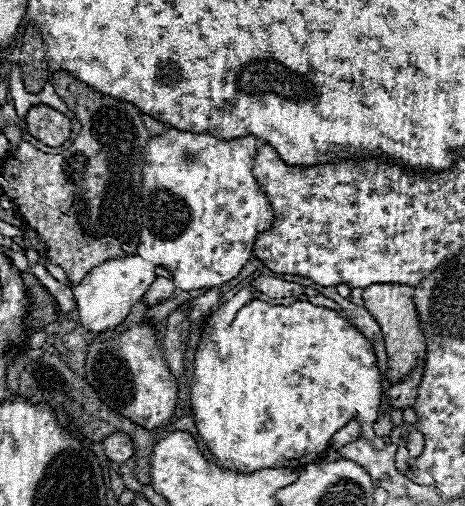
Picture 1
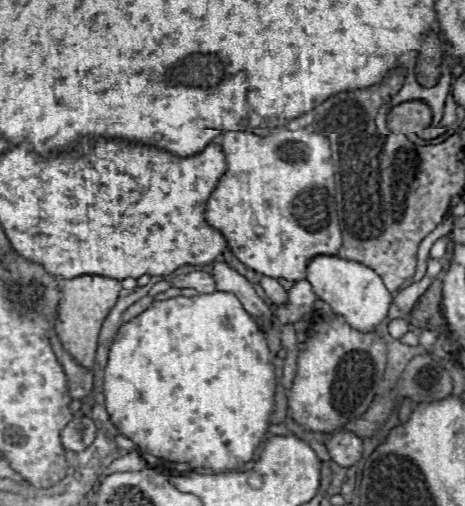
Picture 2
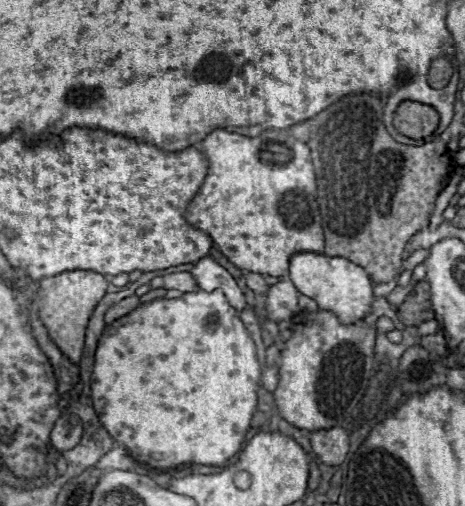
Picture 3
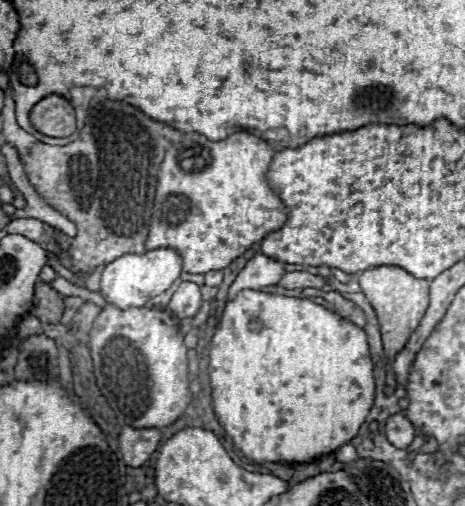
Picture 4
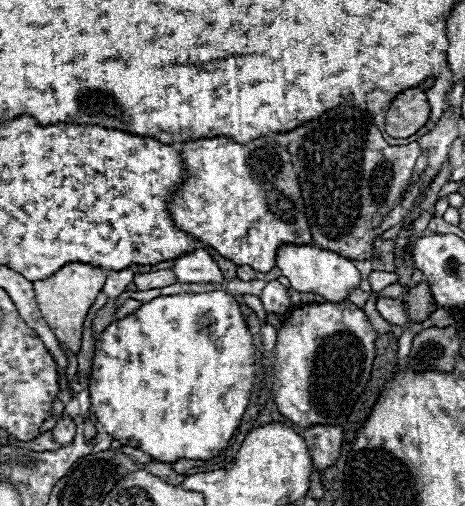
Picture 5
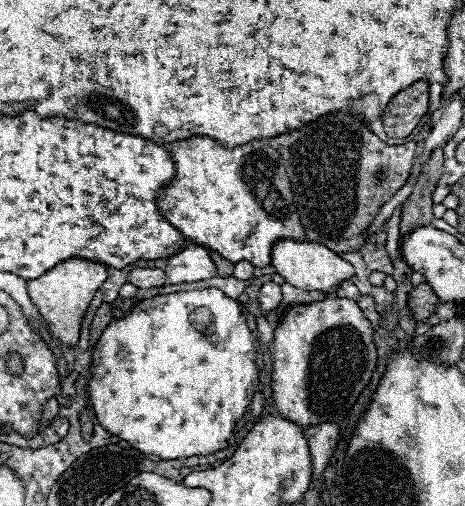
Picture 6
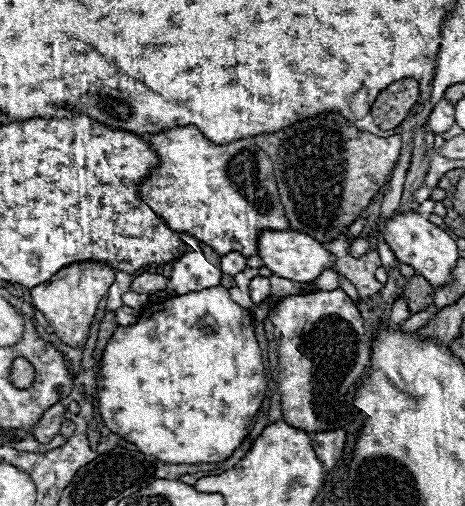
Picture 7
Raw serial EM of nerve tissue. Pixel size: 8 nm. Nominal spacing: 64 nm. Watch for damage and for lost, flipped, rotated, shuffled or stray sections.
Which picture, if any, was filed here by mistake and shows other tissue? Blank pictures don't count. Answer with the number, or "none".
none

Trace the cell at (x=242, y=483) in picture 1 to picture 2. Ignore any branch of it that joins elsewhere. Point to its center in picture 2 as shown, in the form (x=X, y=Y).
(x=288, y=475)

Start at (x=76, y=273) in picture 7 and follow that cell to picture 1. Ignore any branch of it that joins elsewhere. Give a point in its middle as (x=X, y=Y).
(x=392, y=305)

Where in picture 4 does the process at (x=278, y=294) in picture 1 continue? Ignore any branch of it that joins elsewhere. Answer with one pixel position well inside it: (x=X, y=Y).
(x=296, y=280)

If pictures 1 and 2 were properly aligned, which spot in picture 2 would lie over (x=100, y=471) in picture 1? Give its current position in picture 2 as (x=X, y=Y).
(x=367, y=478)

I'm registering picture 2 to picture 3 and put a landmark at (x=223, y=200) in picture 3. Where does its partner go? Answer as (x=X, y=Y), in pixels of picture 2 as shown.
(x=235, y=200)

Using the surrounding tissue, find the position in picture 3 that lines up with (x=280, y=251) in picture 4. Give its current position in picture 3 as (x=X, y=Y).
(x=184, y=251)

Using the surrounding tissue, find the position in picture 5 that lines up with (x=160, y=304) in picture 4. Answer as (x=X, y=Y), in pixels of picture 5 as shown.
(x=304, y=304)

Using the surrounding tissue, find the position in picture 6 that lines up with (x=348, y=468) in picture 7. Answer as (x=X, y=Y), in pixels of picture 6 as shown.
(x=340, y=461)

